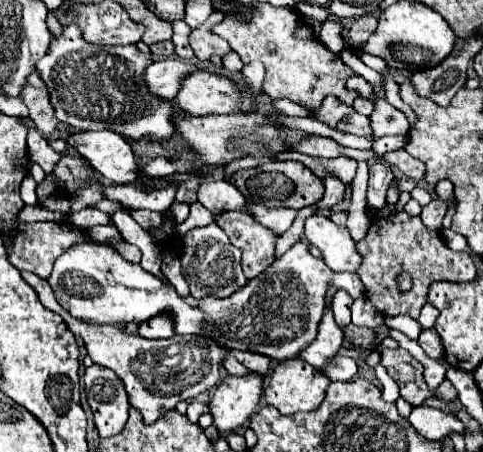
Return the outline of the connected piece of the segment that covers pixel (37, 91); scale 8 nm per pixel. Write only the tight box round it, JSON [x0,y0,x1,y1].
[20,72,58,136]

